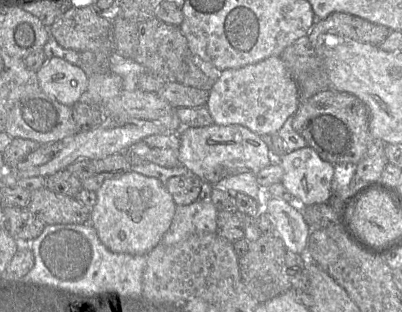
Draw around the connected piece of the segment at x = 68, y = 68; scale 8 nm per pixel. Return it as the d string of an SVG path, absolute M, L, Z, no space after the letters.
M59 57L47 59L36 73L40 90L67 106L80 101L88 87L87 73Z

